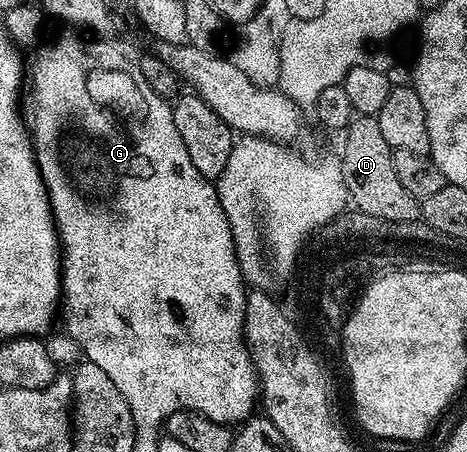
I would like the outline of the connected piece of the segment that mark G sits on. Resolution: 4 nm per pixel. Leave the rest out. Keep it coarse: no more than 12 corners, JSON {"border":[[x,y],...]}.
{"border":[[108,39],[22,101],[62,317],[133,417],[258,405],[246,281]]}

